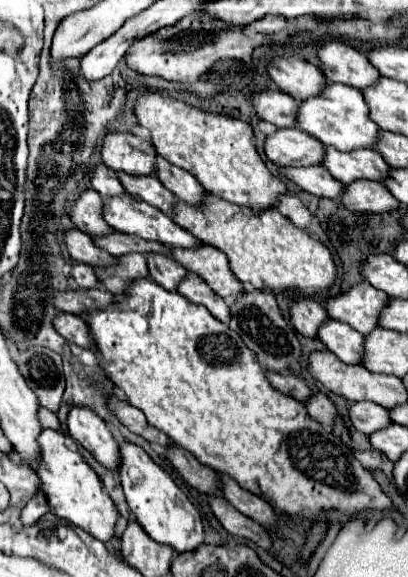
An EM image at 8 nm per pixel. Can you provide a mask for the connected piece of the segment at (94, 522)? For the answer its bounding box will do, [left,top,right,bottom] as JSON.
[23,429,119,541]

